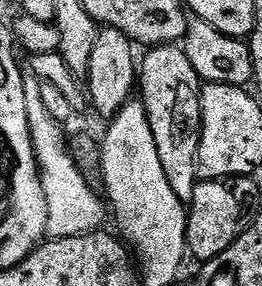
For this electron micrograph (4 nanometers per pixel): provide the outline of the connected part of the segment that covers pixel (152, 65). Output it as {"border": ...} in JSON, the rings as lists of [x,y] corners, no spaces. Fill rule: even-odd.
{"border":[[[178,45],[152,46],[142,55],[137,66],[137,94],[143,103],[145,112],[149,116],[149,128],[153,128],[153,140],[157,140],[157,156],[161,156],[161,168],[165,168],[165,176],[169,179],[169,188],[177,192],[180,200],[189,204],[193,200],[195,187],[200,181],[199,165],[199,137],[203,121],[201,120],[201,80],[189,64],[189,56]]]}

